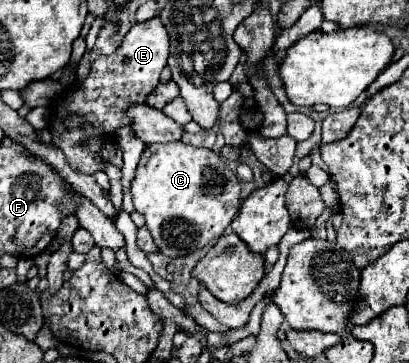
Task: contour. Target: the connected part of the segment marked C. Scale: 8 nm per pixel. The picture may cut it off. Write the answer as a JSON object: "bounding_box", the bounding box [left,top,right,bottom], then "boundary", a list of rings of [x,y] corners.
{"bounding_box":[131,142,241,258],"boundary":[[[183,142],[159,144],[159,150],[149,154],[147,166],[137,166],[131,194],[135,210],[145,216],[159,252],[169,258],[193,254],[223,236],[241,206],[239,178],[227,162],[209,148],[195,148]]]}

